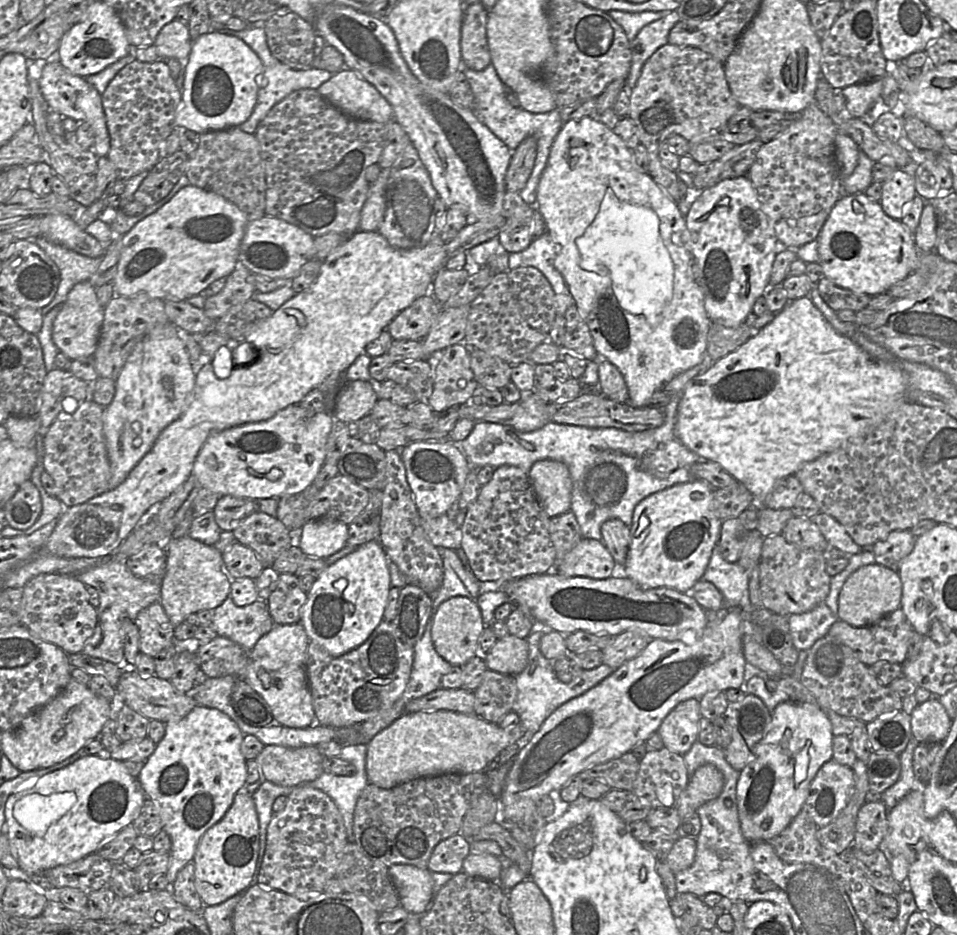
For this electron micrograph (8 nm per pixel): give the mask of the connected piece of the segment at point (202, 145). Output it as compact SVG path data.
M238 127L199 134L198 147L189 155L186 175L192 185L220 194L237 205L250 220L265 215L266 172L254 134Z

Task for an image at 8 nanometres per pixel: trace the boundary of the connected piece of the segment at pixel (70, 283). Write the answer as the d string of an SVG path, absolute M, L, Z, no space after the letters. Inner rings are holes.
M45 237L28 238L34 241L58 266L60 270L60 284L54 299L41 309L46 315L51 309L62 305L71 289L78 283L89 281L102 262L102 257L91 258L53 243Z

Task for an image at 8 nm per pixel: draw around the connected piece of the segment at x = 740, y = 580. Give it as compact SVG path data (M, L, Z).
M718 544L712 551L701 580L709 581L718 588L723 596L724 608L740 609L744 615L752 612L747 571L738 563L726 561Z

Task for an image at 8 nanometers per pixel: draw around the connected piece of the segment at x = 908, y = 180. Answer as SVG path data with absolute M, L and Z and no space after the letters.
M896 169L882 183L880 205L888 216L901 220L905 209L917 195L915 177L901 169Z

